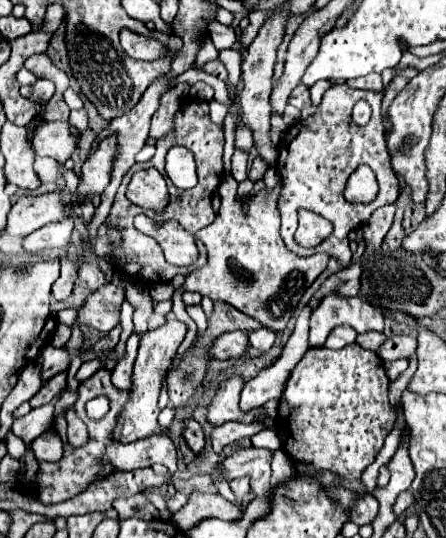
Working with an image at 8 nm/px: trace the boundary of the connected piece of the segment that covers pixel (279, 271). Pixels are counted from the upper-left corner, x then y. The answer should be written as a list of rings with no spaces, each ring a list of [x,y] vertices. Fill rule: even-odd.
[[[226,175],[218,187],[222,205],[216,221],[196,233],[208,249],[208,263],[202,269],[192,271],[182,285],[184,291],[198,291],[212,301],[224,301],[238,307],[238,311],[258,319],[264,327],[274,331],[282,331],[286,327],[300,297],[326,269],[330,259],[326,253],[298,257],[288,251],[278,233],[280,189],[282,187],[278,185],[238,199],[238,181],[232,175]]]

